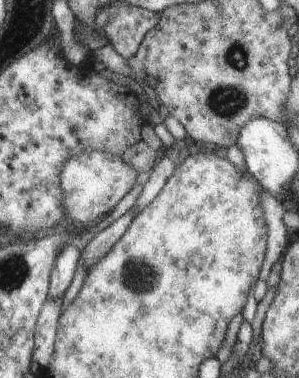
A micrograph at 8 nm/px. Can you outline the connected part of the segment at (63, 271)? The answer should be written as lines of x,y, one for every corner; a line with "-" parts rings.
72,244
67,245
56,258
51,278
49,279
49,292
47,298
50,301
62,299
70,287
81,259
81,252

